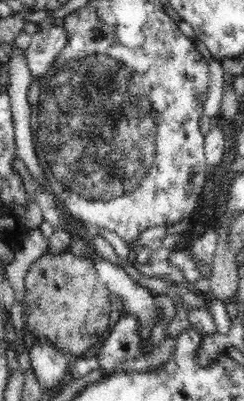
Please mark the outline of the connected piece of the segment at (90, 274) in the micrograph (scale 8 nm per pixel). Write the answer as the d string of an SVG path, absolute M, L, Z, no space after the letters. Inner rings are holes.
M66 250L60 255L44 253L34 261L26 277L26 324L36 338L44 338L68 356L84 356L84 352L104 340L110 318L109 288L98 278L94 263Z

